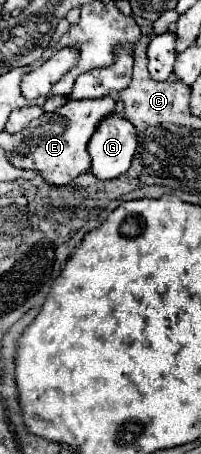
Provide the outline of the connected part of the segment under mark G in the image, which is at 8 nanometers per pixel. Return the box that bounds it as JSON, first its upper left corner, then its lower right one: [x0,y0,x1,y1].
[87,113,135,181]

